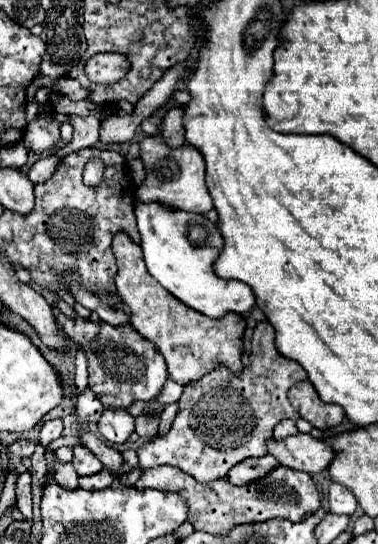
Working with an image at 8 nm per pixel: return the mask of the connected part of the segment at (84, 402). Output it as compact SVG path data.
M87 387L87 389L79 395L79 399L77 399L75 417L77 417L77 421L81 421L81 423L97 423L97 417L101 417L101 409L105 409L103 403L101 403L101 401L95 397L95 393Z

